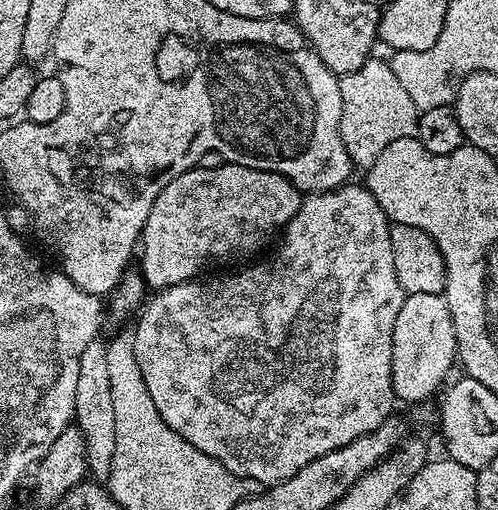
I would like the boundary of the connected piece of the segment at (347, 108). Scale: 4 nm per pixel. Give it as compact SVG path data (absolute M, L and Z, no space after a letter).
M385 58L367 59L364 65L360 65L360 69L341 76L338 84L342 98L340 137L355 168L369 169L376 157L380 157L380 153L384 153L384 149L392 145L392 141L413 139L417 136L420 114L418 106L412 101L412 97L408 97Z

